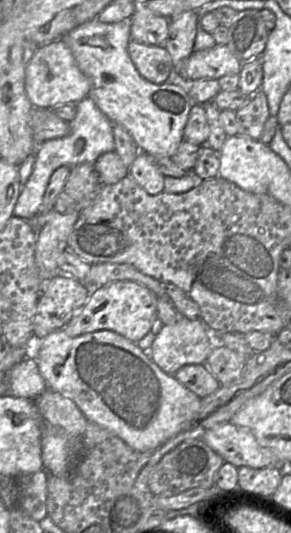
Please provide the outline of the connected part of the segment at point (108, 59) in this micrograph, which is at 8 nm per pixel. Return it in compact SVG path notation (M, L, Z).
M95 18L74 28L61 39L71 50L80 71L89 79L91 87L88 96L93 99L99 110L113 124L123 126L140 151L148 155L171 158L184 140L184 128L195 102L188 94L186 84L179 79L154 84L139 74L128 54L128 44L131 40L130 27L130 19L117 23L102 23Z

